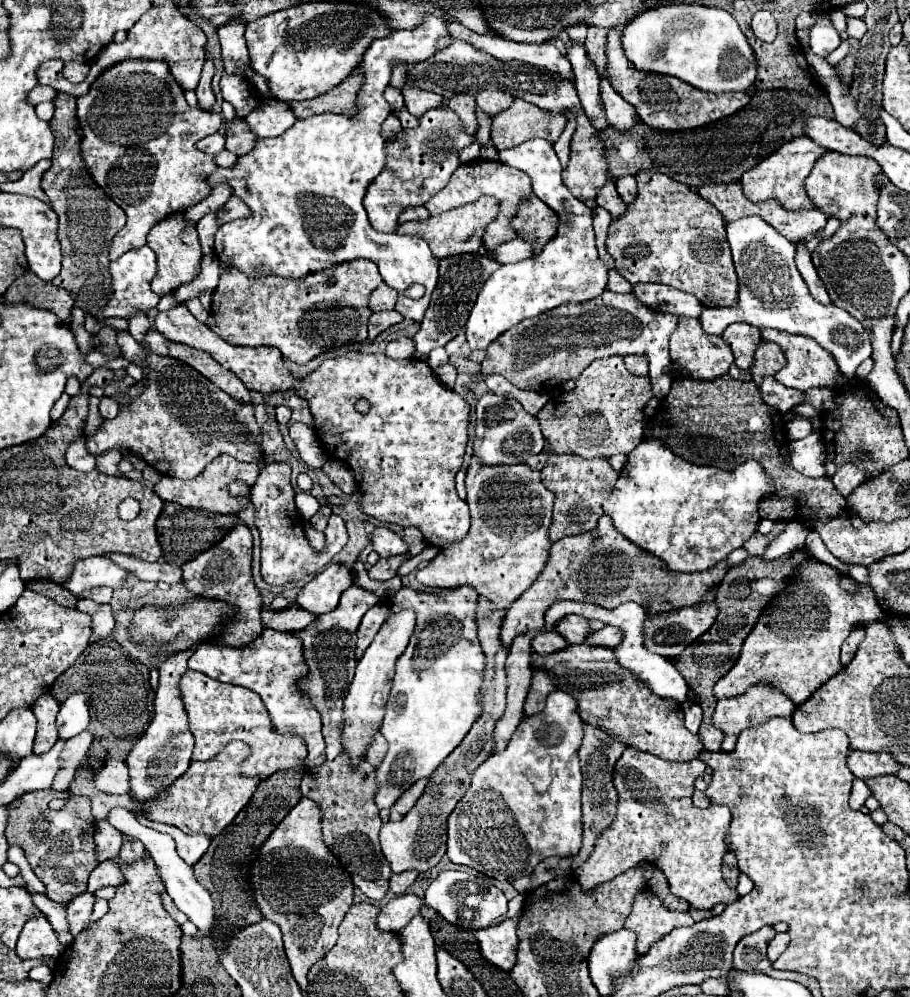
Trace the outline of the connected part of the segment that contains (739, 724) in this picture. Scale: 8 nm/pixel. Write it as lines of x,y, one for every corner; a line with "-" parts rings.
756,684
742,696
718,700
712,724
724,734
738,736
744,728
764,724
772,718
792,718
794,708
792,700
770,688
770,684

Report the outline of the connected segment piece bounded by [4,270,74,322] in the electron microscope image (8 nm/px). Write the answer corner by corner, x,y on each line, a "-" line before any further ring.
28,270
24,276
14,280
14,284
6,290
4,298
8,300
6,304
26,302
36,308
46,308
64,322
70,318
70,310
74,306
74,300
68,292
56,288
52,282
40,280
32,270

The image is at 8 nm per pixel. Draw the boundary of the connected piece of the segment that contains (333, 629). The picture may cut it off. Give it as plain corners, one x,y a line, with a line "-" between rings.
352,584
342,596
340,596
340,604
336,610
318,616
312,624
308,624
304,630
296,632
296,636
302,640
304,644
304,658
306,664
310,668
308,676
302,678
298,682
298,686
304,690
304,694
312,700
312,704
316,706
316,710
322,716
322,732
324,732
324,740
326,740
326,756
328,760
336,758
342,752
342,744
340,744
340,732
342,732
342,698
346,688
350,686
352,678
354,678
354,642
356,642
356,630
358,624
362,620
362,616
366,614
368,608
372,608
374,604
378,604
380,598
358,586

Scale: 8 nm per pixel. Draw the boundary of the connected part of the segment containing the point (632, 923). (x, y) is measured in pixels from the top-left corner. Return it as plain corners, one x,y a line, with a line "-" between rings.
644,888
632,904
632,912
626,918
626,928
636,932
636,952
646,954
652,942
662,938
664,934
672,932
680,926
692,926
694,920
688,912
676,912
664,908
660,898
650,890

